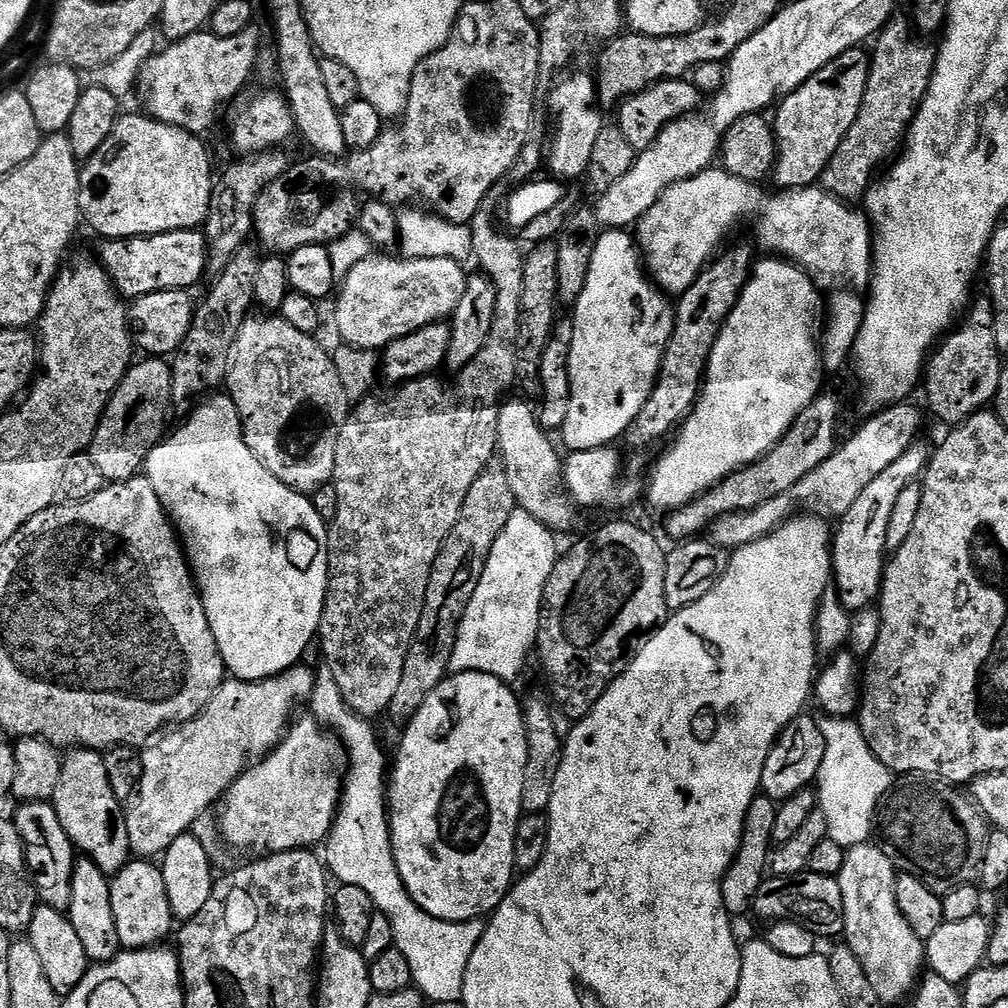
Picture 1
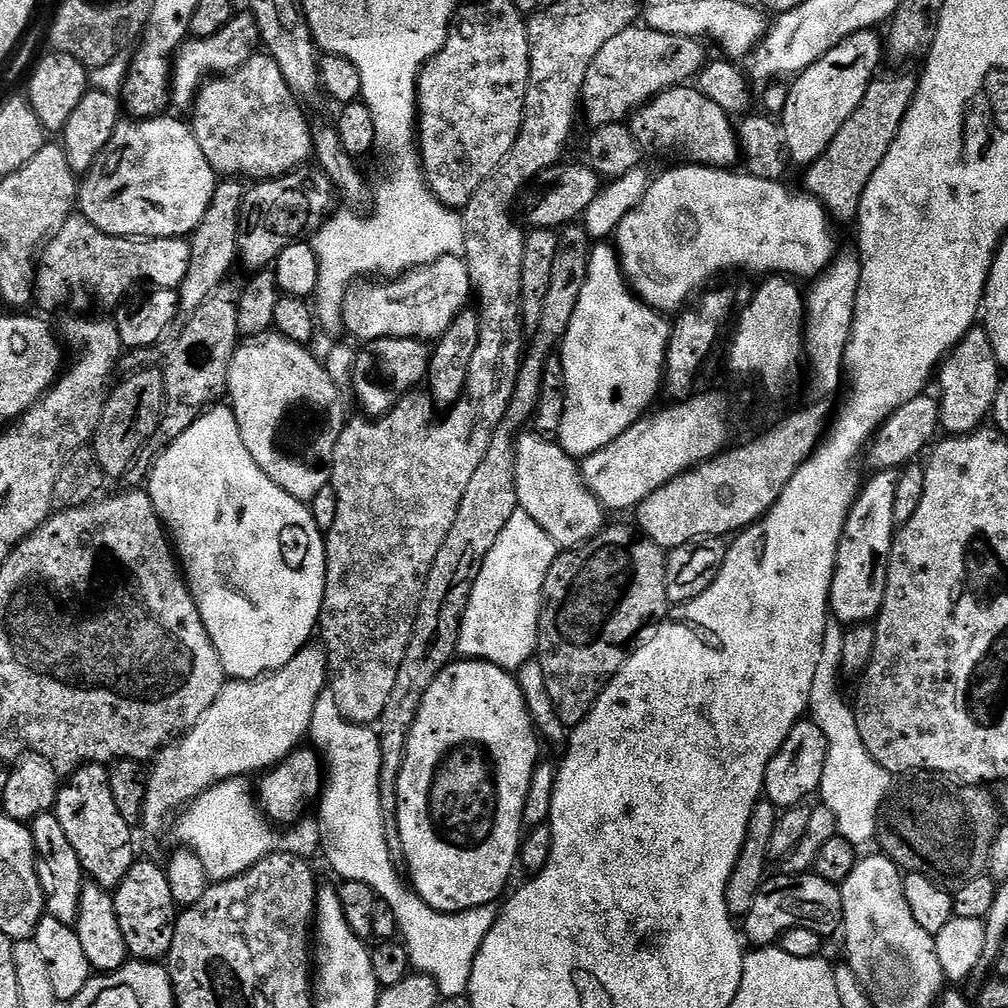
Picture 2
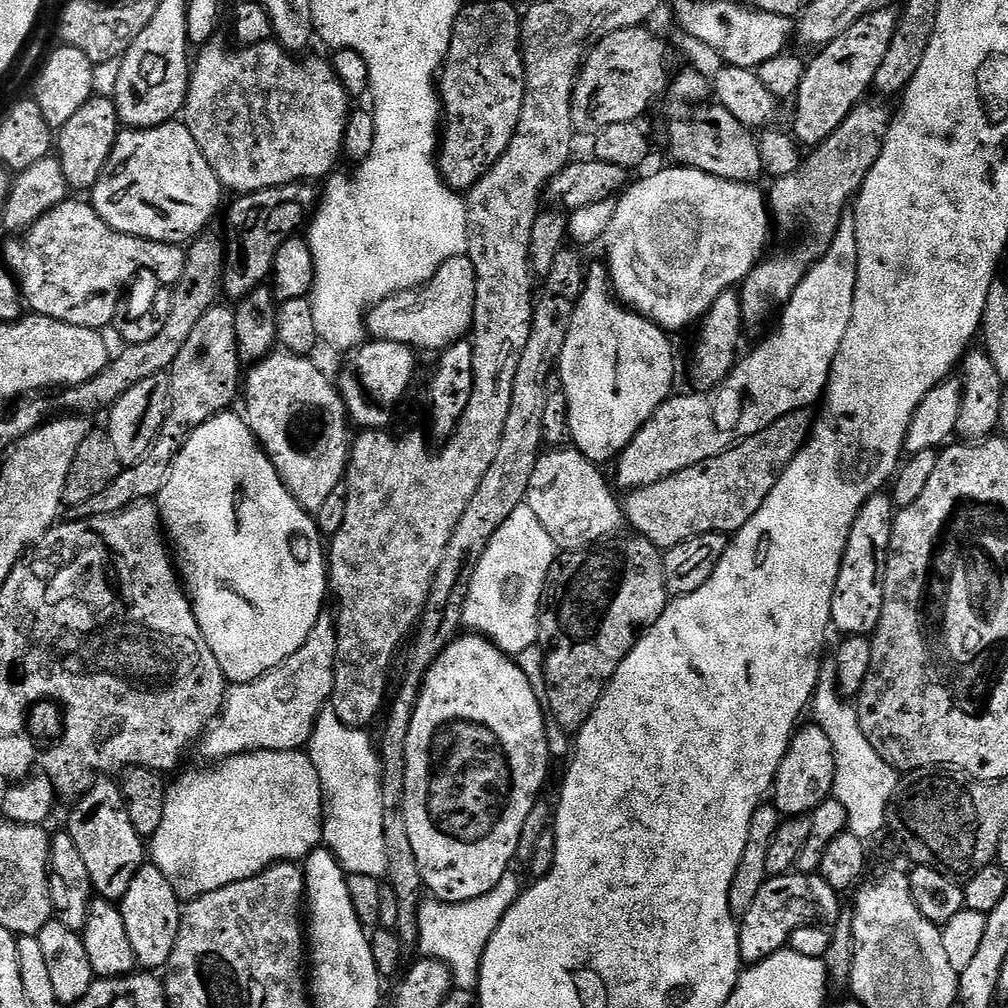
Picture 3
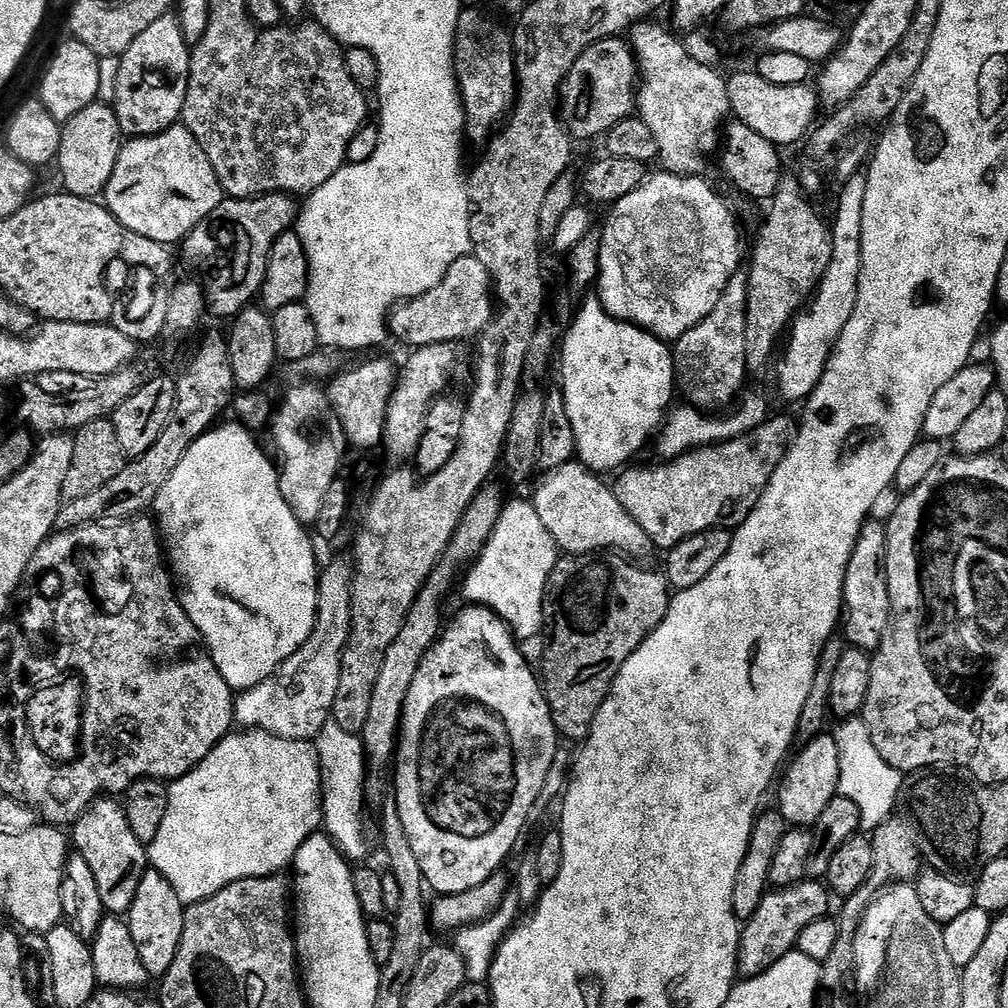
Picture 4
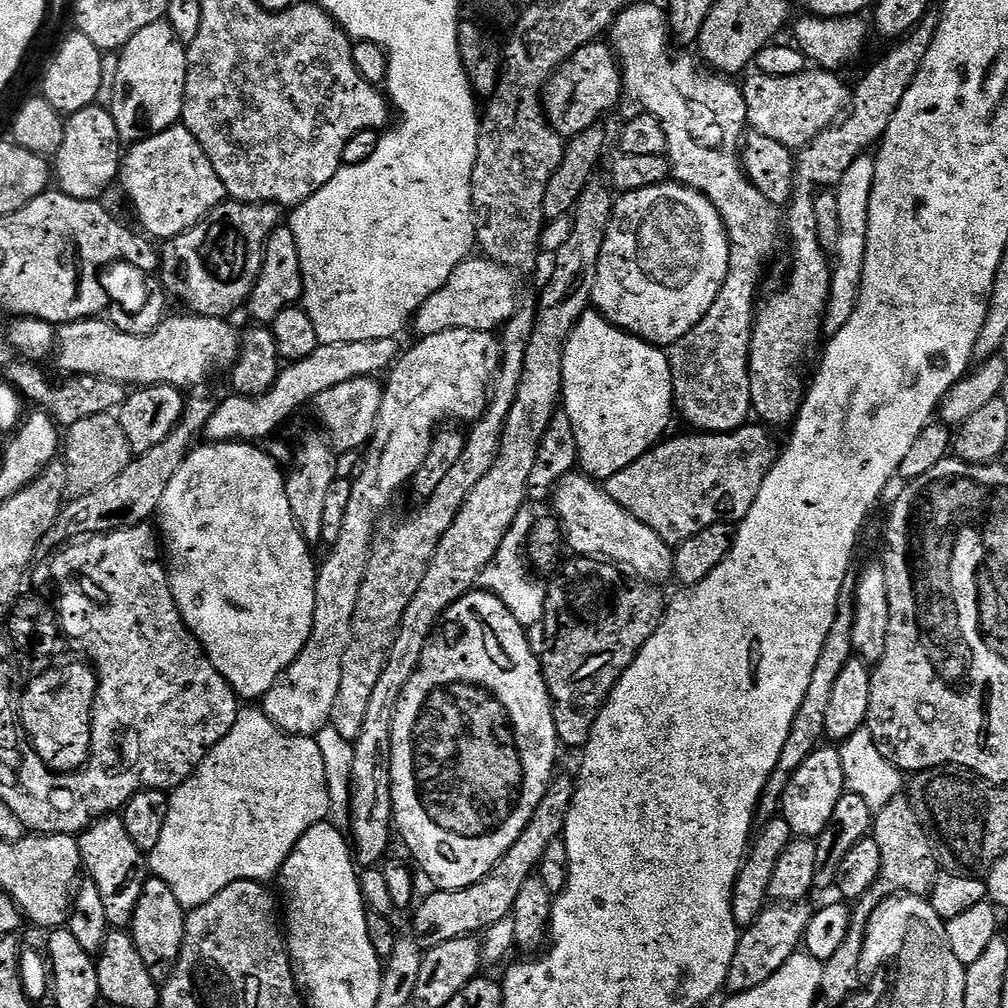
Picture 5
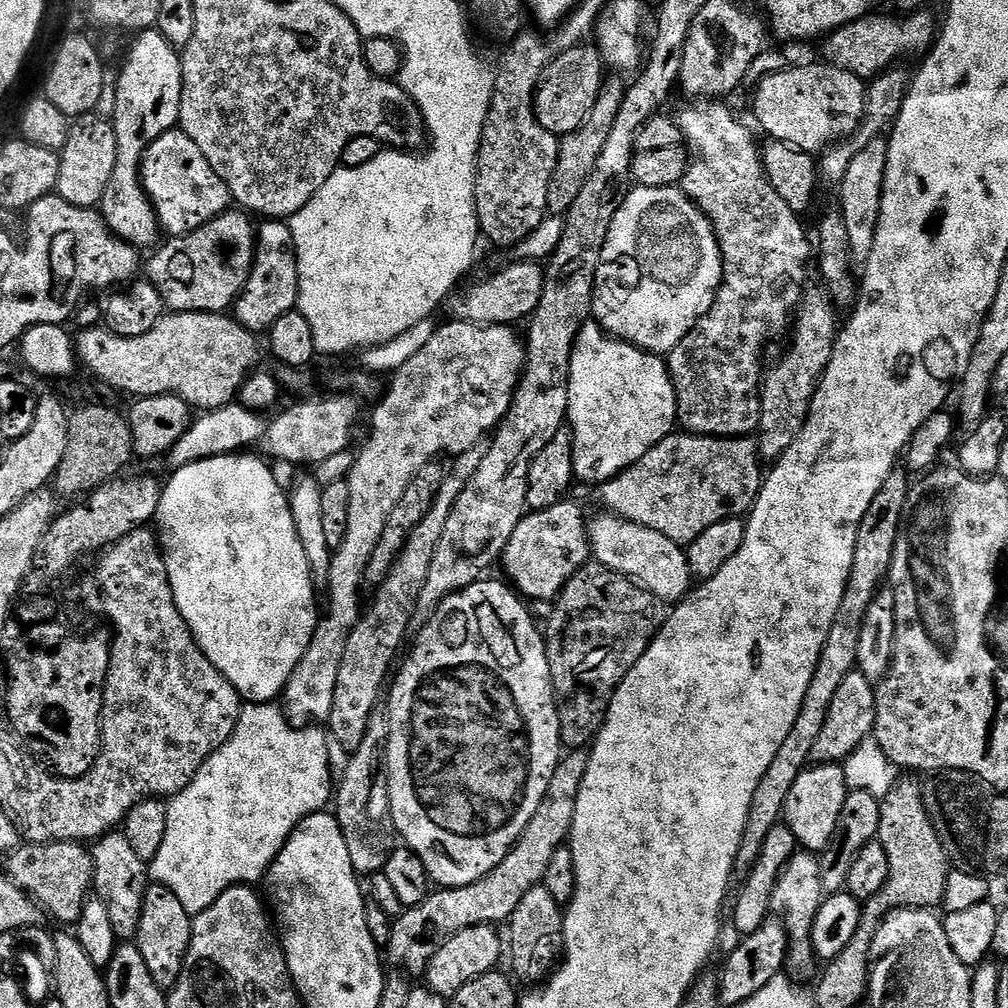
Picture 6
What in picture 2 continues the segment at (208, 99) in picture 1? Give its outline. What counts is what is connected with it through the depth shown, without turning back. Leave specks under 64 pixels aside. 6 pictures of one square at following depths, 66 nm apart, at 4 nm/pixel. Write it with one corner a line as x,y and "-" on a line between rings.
237,11
232,17
232,21
218,34
210,38
197,40
189,38
180,45
179,52
174,57
172,66
172,86
170,89
170,104
174,109
191,109
196,103
196,94
200,91
205,80
213,74
227,74
238,70
251,56
257,55
261,51
260,26
252,11

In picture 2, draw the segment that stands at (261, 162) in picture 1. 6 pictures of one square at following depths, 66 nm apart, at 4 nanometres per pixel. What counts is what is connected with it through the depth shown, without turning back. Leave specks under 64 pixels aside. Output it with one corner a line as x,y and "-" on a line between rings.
224,178
217,183
214,198
210,200
210,210
206,210
206,218
198,222
195,232
190,237
190,270
186,270
186,278
178,289
181,313
196,312
198,306
202,306
225,287
224,279
231,274
232,267
237,267
240,250
240,212
244,209
245,191
245,185
236,178

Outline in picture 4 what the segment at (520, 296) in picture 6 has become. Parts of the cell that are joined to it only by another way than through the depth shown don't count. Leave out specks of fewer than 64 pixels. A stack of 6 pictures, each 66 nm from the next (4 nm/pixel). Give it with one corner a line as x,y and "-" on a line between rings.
474,255
458,258
454,266
434,286
413,300
405,300
392,309
388,327
393,341
409,344
409,349
425,348
435,344
450,344
479,337
494,315
494,285
488,277
486,266

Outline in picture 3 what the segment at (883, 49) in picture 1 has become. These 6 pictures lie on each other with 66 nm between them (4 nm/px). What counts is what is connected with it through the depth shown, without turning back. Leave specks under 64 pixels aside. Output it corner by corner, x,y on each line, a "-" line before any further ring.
869,99
857,104
855,110
834,130
830,138
815,145
812,152
803,157
803,162
792,174
774,180
772,196
770,192
770,210
777,225
785,224
792,228
801,216
812,236
821,246
832,243
838,226
846,219
847,210
860,194
860,187
866,182
878,154
888,137
893,113
879,99

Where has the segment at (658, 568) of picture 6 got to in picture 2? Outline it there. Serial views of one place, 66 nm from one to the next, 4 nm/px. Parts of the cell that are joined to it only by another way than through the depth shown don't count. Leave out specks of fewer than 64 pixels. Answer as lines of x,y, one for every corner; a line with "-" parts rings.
525,434
519,435
514,444
519,509
530,514
558,548
578,548
599,536
606,527
606,512
585,483
575,457
555,441
548,442
545,437

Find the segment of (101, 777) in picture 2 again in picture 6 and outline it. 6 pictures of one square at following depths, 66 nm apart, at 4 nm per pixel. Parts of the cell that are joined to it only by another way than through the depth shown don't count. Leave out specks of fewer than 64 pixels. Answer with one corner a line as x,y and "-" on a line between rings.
113,830
100,837
91,845
92,865
94,866
95,895
106,902
106,911
110,913
110,923
117,941
135,941
138,934
138,922
142,922
142,902
150,883
150,868
134,849
126,842
123,831

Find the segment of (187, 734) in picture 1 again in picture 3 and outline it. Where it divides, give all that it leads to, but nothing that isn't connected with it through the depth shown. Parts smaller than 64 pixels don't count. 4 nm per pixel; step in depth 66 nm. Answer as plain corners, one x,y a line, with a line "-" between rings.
321,614
314,630
310,630
310,638
306,638
304,645
286,663
279,664
273,672
267,672
265,676
260,676
256,680
245,684
232,684
224,697
224,707
218,719
202,737
202,748
204,744
204,752
209,756
209,761
219,762
243,752
294,752
303,749
314,734
316,719
325,711
326,705
332,699
339,641
335,619
331,615

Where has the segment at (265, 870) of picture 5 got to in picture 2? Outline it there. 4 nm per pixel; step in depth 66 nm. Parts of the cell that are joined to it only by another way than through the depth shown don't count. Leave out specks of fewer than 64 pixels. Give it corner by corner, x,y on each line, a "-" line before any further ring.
244,778
224,780
203,792
179,813
174,824
174,833
179,843
198,854
209,881
229,880
250,870
262,858
272,852
292,852
296,856
312,858
322,848
320,825
315,819
304,818
289,827
283,836
275,832
273,825
258,807
257,797
248,789
249,781

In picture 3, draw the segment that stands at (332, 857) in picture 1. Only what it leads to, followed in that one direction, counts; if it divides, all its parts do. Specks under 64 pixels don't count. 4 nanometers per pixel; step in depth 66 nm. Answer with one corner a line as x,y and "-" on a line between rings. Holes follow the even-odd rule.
330,710
321,712
320,717
316,719
314,726
314,734
308,739
306,751
314,762
314,766
318,770
318,778
320,785
324,791
324,839
323,843
336,855
338,862
344,867
345,872
349,874
370,874
377,878
384,878
388,875
388,863
386,862
386,834
384,833
384,766
378,751
378,744
375,739
368,737
369,733
362,728
354,726
346,726
346,722
342,722
342,718
338,718
338,714
334,714
-
515,867
508,868
492,892
474,898
470,902
461,904
421,903
418,914
418,926
420,927
418,948
424,951
421,953
427,959
442,962
452,971
452,982
457,989
472,990
479,985
480,967
482,958
488,949
488,943
494,938
494,932
498,930
502,918
506,918
514,902
518,902
522,891
520,876
516,871

